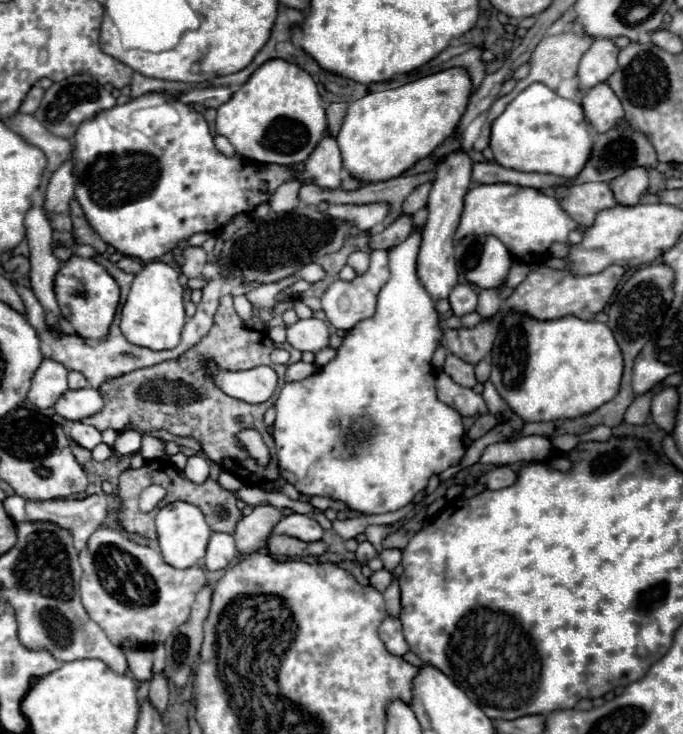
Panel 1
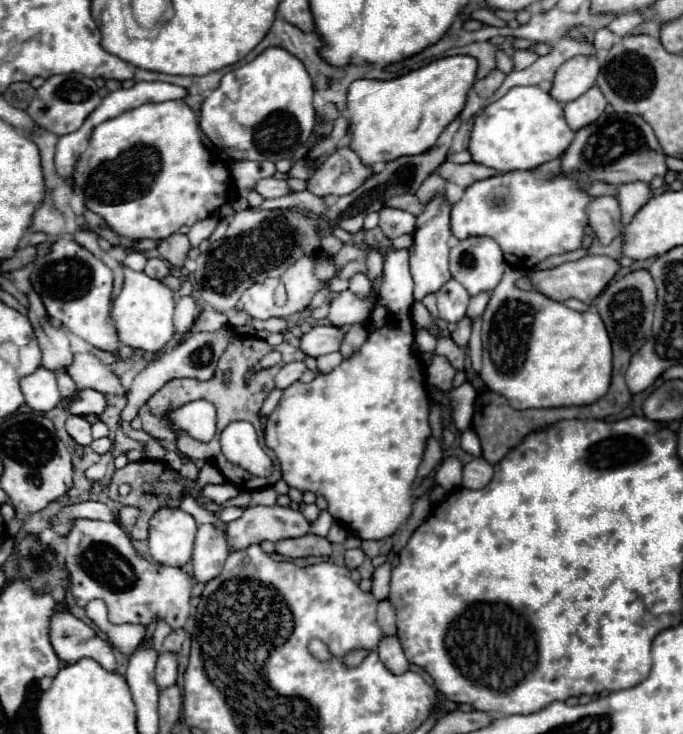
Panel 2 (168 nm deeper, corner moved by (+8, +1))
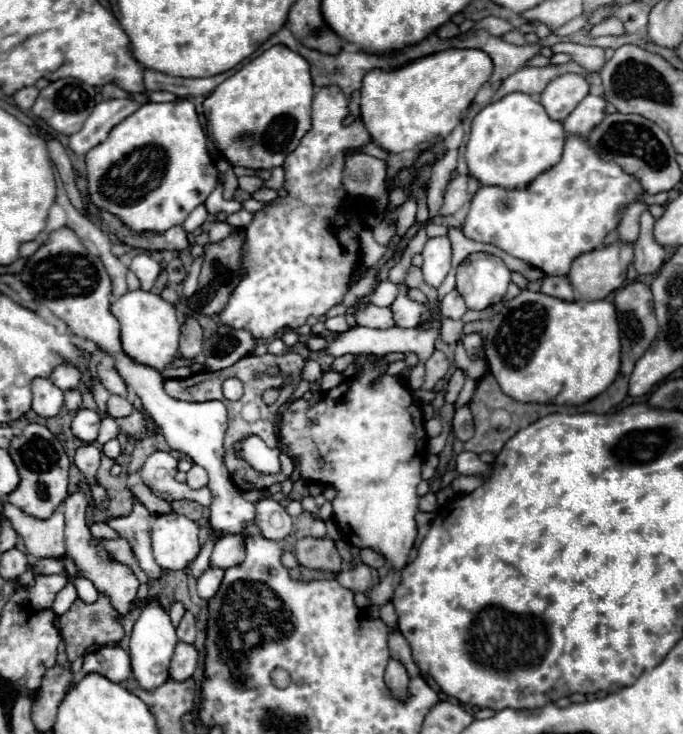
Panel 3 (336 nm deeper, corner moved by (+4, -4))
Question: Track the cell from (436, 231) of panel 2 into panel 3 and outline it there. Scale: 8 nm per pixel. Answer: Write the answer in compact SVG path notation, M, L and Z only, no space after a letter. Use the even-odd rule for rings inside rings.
M447 236L441 238L429 238L423 252L423 278L429 286L441 286L445 276L451 270L451 242Z

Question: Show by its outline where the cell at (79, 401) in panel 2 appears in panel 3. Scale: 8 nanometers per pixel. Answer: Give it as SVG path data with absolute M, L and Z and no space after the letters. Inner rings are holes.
M111 396L107 400L107 410L109 410L109 414L113 418L121 418L121 416L129 416L135 408L133 408L133 404L127 398L123 398L123 396Z

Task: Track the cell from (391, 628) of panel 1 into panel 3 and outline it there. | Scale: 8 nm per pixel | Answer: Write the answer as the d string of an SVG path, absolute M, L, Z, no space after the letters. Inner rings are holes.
M389 660L387 670L385 670L385 684L395 700L405 702L409 676L407 676L407 670L403 668L403 664L399 664L399 660Z

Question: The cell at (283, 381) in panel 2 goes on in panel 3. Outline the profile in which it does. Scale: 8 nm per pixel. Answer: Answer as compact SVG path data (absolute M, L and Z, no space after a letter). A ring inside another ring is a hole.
M309 360L309 362L305 364L305 368L303 368L303 378L305 378L307 382L315 382L315 380L319 380L321 376L323 376L323 368L319 366L319 362Z

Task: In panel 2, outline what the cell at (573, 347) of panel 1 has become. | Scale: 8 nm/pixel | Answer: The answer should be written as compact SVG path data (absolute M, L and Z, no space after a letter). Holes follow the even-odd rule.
M509 267L505 271L499 287L495 287L495 291L491 291L487 313L483 313L481 337L483 337L483 367L481 367L479 375L491 391L495 391L499 395L505 395L505 399L509 401L509 405L513 409L553 409L553 407L571 407L571 405L591 405L591 403L599 401L609 389L609 381L611 381L611 341L609 341L607 329L603 327L603 321L599 319L599 313L595 309L579 313L579 311L573 311L573 309L565 307L563 303L555 303L555 301L547 299L545 295L539 295L539 291L521 291L521 289L517 289L513 267Z

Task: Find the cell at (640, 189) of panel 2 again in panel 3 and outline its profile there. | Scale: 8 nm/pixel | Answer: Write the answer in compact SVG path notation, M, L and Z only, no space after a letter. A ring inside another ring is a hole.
M643 212L641 236L633 244L633 248L635 248L635 270L639 274L655 274L667 258L665 246L661 246L653 236L653 224L655 224L653 216L649 212Z

